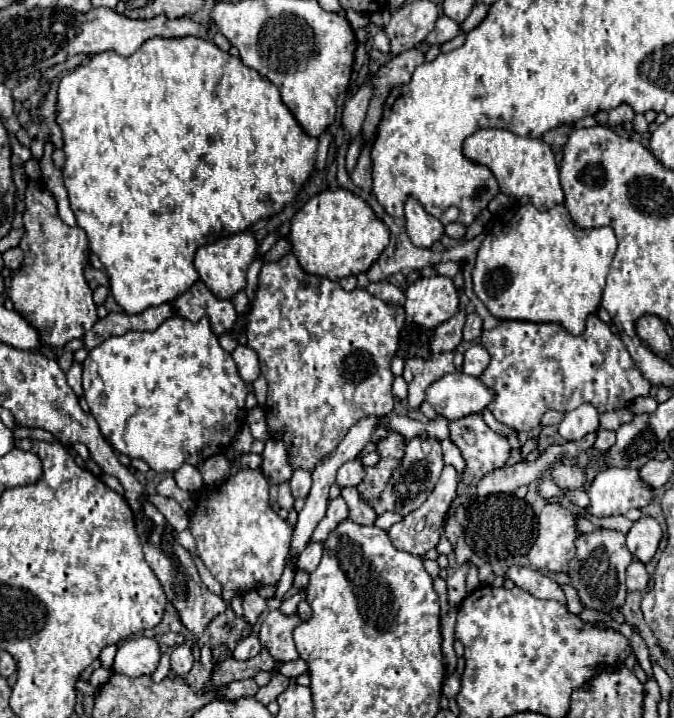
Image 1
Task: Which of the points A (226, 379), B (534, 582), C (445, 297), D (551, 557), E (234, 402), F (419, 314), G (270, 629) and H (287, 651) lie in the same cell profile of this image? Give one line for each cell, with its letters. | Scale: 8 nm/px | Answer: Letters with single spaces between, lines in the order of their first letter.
A E
B
C F
D
G H

